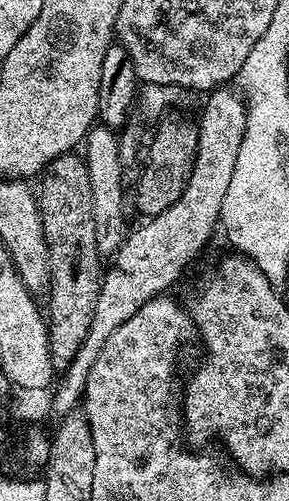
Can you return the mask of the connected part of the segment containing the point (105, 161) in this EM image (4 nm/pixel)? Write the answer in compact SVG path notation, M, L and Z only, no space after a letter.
M95 124L86 133L84 157L88 168L88 184L92 184L92 213L96 223L96 244L100 256L114 255L120 243L128 234L126 216L128 209L124 206L124 192L121 190L121 164L118 151L119 135L103 126Z

